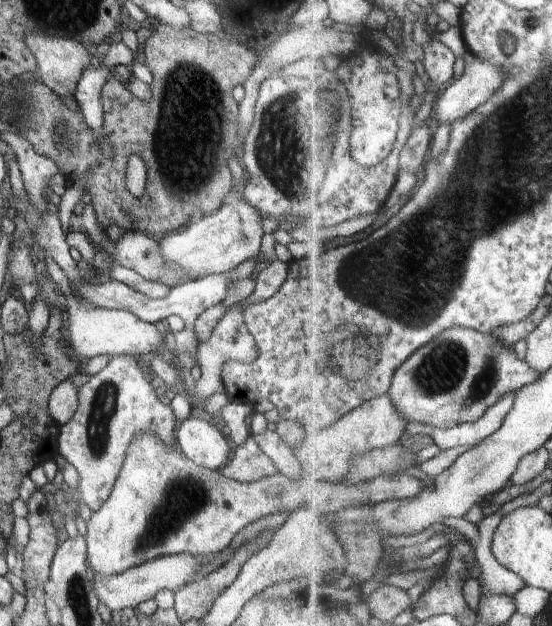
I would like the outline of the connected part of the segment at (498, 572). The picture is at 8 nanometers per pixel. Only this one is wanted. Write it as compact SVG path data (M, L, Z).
M498 510L479 523L480 540L475 546L477 558L482 569L479 577L484 594L512 595L516 597L527 586L526 581L500 563L493 551L493 541L505 516Z

